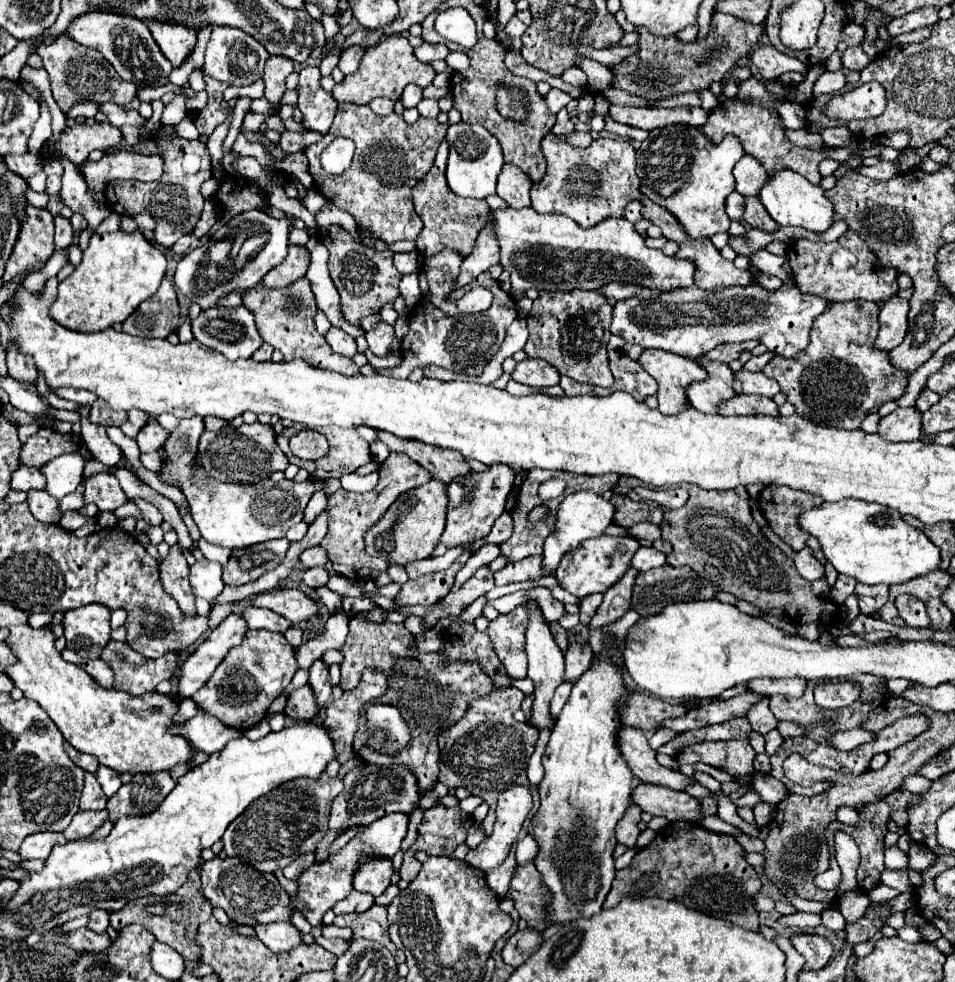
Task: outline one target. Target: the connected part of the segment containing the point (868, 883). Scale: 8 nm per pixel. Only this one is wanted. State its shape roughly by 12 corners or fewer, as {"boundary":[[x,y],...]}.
{"boundary":[[894,792],[860,810],[858,826],[834,822],[860,848],[858,886],[870,892],[884,870],[884,834],[892,810],[918,794]]}

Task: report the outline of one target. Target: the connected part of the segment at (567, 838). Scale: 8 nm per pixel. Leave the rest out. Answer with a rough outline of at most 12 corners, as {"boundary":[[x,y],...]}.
{"boundary":[[596,656],[542,756],[548,920],[602,910],[632,772],[626,684]]}

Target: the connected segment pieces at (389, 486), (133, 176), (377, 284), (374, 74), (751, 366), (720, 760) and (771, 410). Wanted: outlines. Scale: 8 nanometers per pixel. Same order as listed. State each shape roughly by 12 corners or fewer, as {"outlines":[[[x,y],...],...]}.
{"outlines":[[[390,452],[370,492],[328,496],[320,546],[336,574],[362,580],[388,560],[364,550],[364,534],[400,494],[430,482]],[[132,152],[86,160],[80,172],[90,190],[126,178],[154,182],[162,176],[156,156]],[[320,228],[342,314],[358,324],[398,298],[392,252]],[[386,36],[354,74],[334,86],[336,102],[398,100],[408,84],[434,80],[408,38]],[[764,352],[762,356],[750,358],[744,368],[760,372],[776,354]],[[748,740],[686,746],[680,764],[704,762],[732,776],[754,774]],[[734,396],[720,402],[722,416],[776,416],[766,396]]]}

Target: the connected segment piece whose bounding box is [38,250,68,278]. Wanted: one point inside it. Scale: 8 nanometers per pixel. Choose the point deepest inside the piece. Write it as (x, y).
(51, 268)

